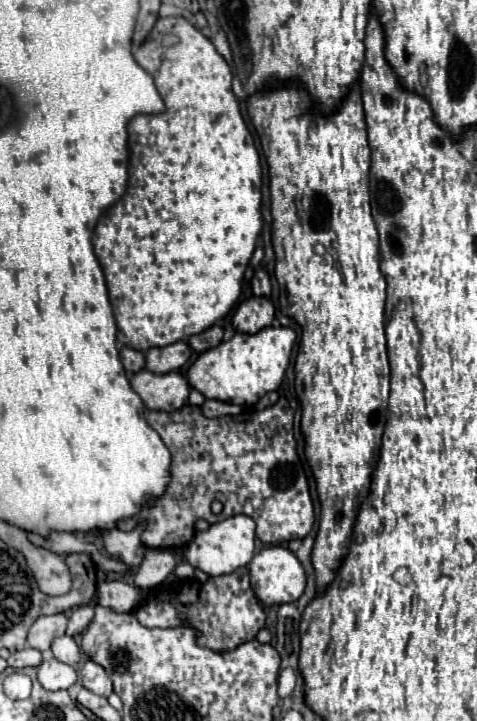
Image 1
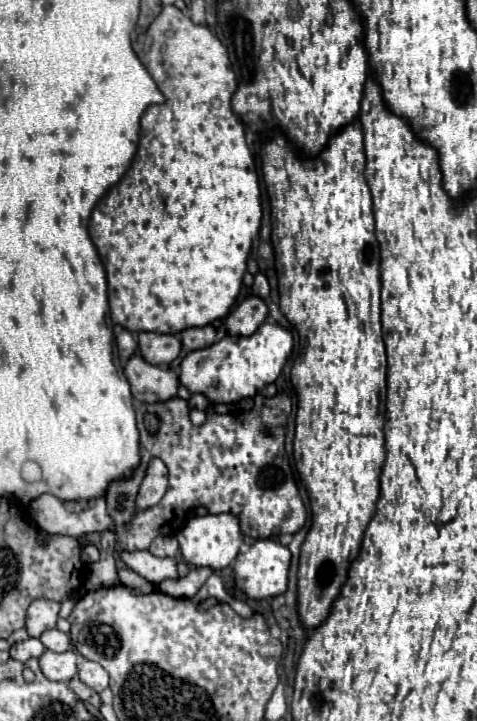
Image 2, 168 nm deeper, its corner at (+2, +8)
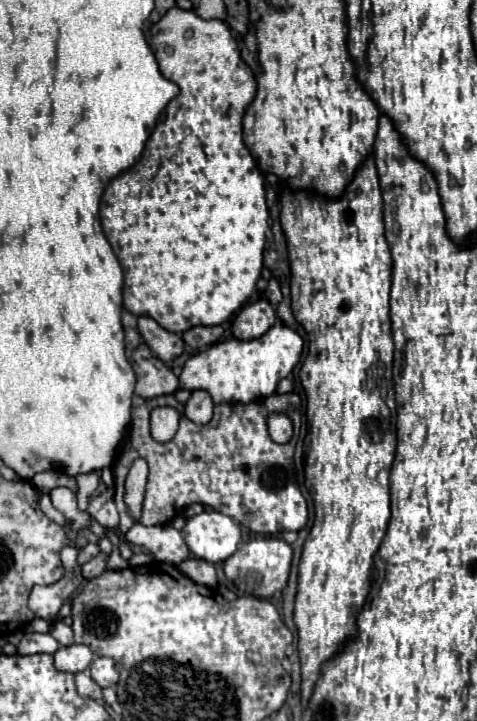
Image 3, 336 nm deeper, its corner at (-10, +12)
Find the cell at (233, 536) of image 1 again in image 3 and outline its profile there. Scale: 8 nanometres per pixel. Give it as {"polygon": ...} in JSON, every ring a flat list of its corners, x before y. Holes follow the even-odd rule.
{"polygon":[[200,512,186,518,180,534,196,558,212,564,232,556,242,540,240,526,220,512]]}

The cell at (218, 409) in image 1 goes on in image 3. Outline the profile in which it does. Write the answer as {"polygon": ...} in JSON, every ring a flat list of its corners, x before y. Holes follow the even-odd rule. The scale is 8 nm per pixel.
{"polygon":[[194,390,188,398,188,402,186,402,186,412,184,414,196,424,208,424,208,420,214,414,212,408,214,408,214,404,212,404,210,394,204,392,204,390]]}

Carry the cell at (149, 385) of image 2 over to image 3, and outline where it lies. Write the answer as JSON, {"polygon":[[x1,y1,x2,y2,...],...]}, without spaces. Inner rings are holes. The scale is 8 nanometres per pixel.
{"polygon":[[142,342,130,356,132,368,136,372,136,388,134,394,140,398,156,398,164,394,172,394,178,388,178,378,164,366,160,358,156,358,150,348]]}

